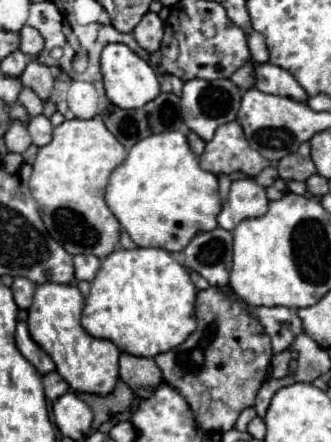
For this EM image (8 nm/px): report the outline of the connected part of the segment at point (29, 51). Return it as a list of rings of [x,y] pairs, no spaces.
[[[23,26],[19,30],[19,50],[23,50],[27,56],[37,56],[43,50],[43,36],[31,28],[31,26]]]

